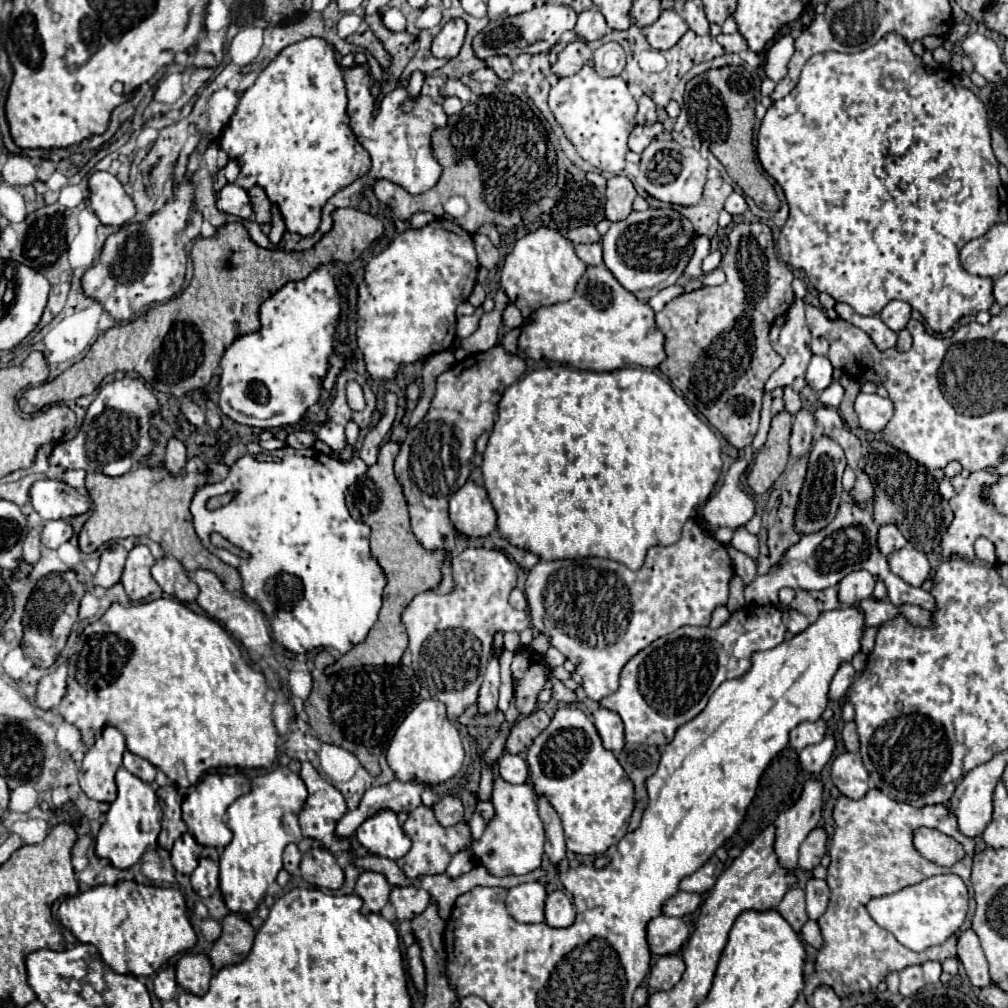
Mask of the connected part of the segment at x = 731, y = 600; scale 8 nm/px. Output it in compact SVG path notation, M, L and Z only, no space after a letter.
M734 575L732 581L730 581L730 597L728 597L726 607L730 611L736 611L736 609L740 609L744 605L746 605L744 603L744 581L742 581L740 575Z

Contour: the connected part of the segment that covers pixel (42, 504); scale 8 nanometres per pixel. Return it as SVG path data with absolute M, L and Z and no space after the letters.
M42 479L32 485L30 503L44 521L70 519L86 513L90 507L88 497L78 493L74 487L52 479Z

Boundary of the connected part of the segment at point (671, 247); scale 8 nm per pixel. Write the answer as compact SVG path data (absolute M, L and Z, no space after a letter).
M650 207L646 211L632 211L626 219L612 223L602 237L602 247L604 263L614 277L640 301L646 301L654 291L670 287L682 277L694 253L694 229L692 223L672 207Z

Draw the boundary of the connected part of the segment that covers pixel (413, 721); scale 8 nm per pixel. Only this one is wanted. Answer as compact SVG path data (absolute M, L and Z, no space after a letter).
M436 699L420 701L412 713L402 721L396 729L394 739L386 751L386 761L390 769L396 773L396 779L402 783L416 779L432 785L440 785L452 779L464 761L464 747L458 735L456 725L452 725L446 717L446 707Z

